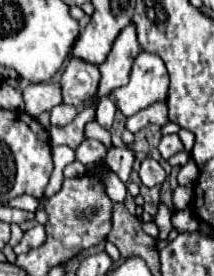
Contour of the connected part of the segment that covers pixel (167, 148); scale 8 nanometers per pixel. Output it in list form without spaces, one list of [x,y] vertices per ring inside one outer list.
[[[169,134],[169,136],[163,136],[163,138],[161,138],[159,152],[161,152],[161,156],[163,156],[165,160],[169,160],[169,158],[171,158],[175,152],[179,152],[179,150],[183,150],[183,144],[181,144],[181,140],[179,140],[177,134]]]

